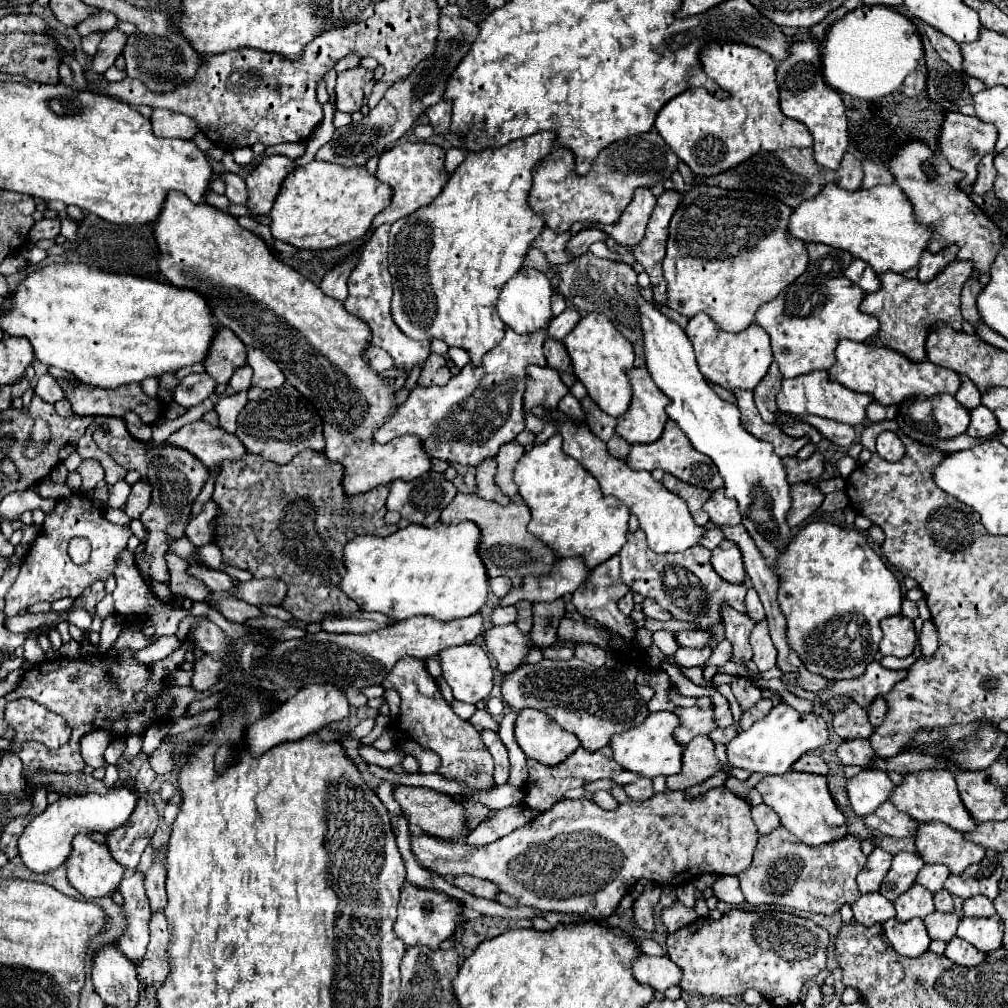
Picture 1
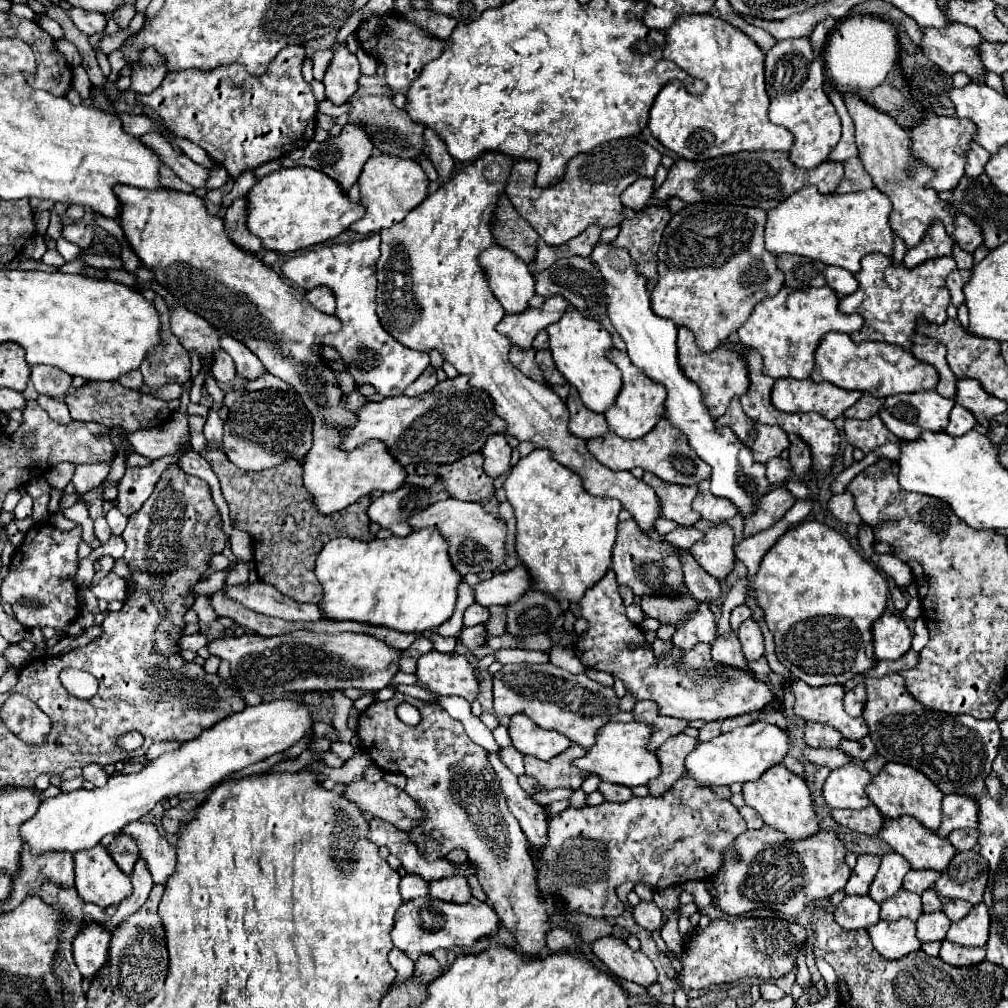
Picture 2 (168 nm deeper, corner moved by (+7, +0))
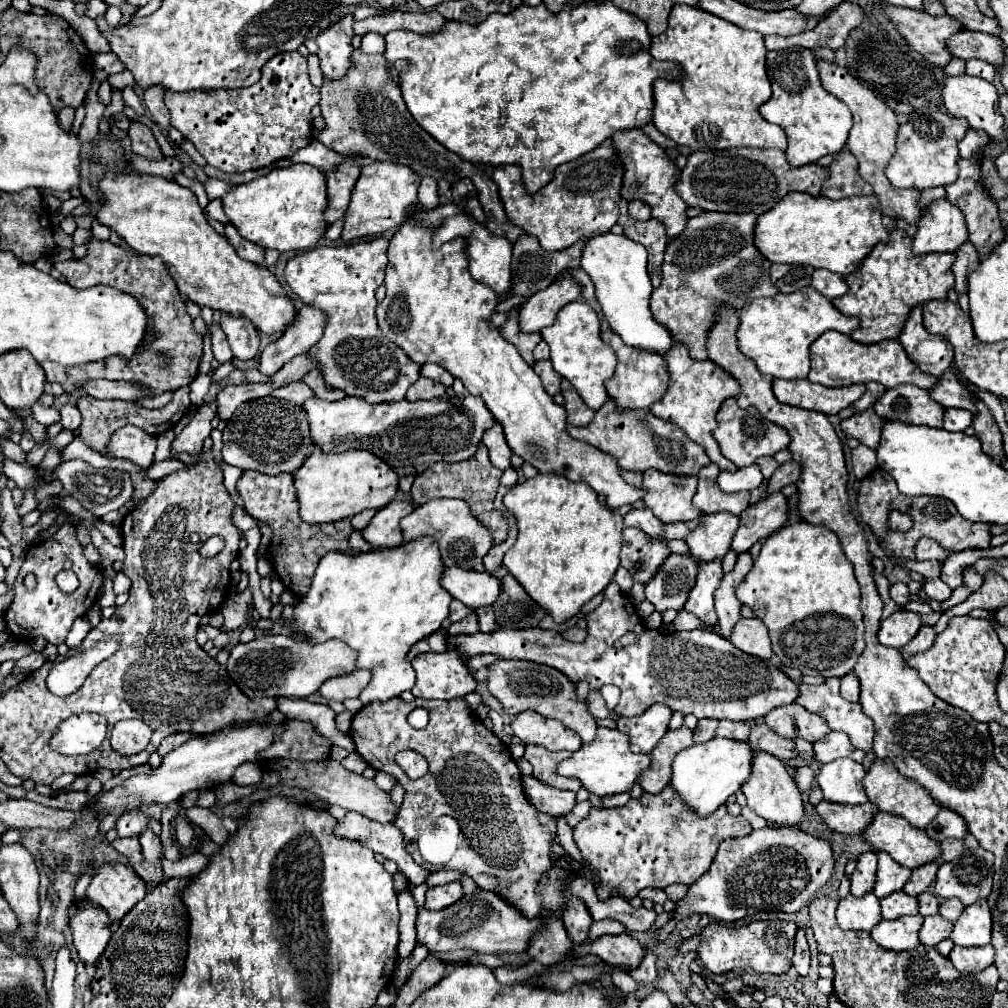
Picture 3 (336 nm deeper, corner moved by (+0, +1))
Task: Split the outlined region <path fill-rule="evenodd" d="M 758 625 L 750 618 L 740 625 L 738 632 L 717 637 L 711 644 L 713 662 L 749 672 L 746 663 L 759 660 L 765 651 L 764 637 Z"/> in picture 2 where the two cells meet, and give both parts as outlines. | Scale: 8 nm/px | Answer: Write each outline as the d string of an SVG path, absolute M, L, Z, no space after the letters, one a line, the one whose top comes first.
M750 618L740 625L737 632L746 662L757 661L764 656L764 637L758 625L758 622Z
M732 631L727 636L719 636L713 641L711 644L711 659L714 663L737 668L738 671L749 672L737 632Z

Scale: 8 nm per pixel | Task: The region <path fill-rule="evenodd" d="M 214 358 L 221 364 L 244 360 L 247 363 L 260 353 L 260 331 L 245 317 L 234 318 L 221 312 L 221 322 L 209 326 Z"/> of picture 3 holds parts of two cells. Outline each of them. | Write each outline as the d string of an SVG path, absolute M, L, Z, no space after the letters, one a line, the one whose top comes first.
M221 312L220 326L233 353L235 361L244 360L247 363L256 359L260 353L260 331L245 317L234 318L231 314Z
M213 322L209 326L209 332L211 334L211 346L213 347L214 358L221 364L235 362L226 334L224 334L220 324Z

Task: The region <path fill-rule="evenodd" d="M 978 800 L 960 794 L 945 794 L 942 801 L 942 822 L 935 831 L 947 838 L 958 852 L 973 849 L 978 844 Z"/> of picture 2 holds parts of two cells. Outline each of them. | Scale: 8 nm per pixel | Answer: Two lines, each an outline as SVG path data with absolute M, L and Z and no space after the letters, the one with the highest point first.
M945 794L942 801L942 822L935 831L940 837L958 829L976 829L978 820L978 800L960 794Z
M958 829L952 831L947 836L951 846L954 846L958 852L973 849L974 845L978 844L979 831L978 829Z

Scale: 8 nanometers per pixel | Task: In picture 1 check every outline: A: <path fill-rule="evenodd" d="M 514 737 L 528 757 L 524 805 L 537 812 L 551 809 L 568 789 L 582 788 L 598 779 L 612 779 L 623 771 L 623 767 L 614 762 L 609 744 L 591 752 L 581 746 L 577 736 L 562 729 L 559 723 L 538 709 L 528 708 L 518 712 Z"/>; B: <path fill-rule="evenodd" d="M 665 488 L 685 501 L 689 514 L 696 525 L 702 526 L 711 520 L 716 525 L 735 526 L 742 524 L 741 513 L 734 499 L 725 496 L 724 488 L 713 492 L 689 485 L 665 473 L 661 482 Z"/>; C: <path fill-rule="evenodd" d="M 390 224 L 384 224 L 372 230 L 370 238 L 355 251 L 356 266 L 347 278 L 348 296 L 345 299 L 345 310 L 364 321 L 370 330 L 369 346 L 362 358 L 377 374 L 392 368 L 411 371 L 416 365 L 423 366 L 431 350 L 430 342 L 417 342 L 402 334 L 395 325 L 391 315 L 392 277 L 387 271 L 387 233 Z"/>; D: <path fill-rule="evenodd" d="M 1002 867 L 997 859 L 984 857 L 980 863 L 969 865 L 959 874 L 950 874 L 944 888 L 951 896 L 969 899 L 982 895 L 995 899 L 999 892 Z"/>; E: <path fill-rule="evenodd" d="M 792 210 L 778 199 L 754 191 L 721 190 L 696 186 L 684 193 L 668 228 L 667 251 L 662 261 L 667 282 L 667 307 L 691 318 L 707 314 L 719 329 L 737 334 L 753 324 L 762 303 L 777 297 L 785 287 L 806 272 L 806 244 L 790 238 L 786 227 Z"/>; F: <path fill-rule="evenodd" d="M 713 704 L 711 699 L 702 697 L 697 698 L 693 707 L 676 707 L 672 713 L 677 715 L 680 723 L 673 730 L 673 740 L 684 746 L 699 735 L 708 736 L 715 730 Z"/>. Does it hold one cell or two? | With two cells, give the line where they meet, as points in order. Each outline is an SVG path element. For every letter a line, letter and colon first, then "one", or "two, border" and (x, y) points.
A: two, border (580, 746), (554, 765), (543, 764), (538, 760), (528, 758)
B: two, border (712, 492), (701, 507), (710, 519)
C: two, border (369, 345), (380, 346), (390, 356), (394, 366)
D: one
E: one
F: one

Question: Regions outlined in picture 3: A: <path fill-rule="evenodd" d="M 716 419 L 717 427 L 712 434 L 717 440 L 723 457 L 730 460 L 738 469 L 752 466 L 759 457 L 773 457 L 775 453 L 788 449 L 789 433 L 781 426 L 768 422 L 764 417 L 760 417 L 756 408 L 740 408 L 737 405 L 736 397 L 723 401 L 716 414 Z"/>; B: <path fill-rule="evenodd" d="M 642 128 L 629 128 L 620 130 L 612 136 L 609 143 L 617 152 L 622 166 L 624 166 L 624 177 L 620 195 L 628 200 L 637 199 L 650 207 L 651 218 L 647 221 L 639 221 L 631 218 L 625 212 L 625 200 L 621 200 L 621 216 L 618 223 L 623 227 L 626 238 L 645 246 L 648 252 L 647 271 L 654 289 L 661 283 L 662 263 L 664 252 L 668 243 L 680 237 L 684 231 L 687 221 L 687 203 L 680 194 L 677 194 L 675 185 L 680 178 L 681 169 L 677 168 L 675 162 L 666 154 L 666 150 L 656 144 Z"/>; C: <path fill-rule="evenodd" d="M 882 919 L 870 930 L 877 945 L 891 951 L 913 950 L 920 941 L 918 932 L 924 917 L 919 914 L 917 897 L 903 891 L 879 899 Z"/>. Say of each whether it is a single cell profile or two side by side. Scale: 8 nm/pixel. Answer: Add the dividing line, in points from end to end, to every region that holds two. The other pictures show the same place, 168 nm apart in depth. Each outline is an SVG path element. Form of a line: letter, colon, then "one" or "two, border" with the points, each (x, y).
A: one
B: two, border (651, 218), (657, 219), (664, 226), (668, 242)
C: two, border (918, 914), (903, 915), (893, 919), (882, 919)

